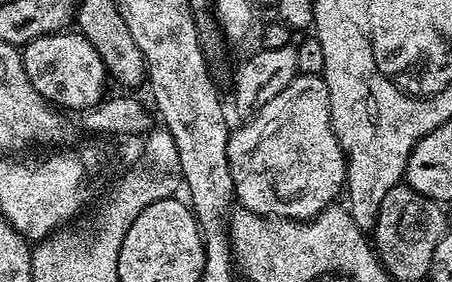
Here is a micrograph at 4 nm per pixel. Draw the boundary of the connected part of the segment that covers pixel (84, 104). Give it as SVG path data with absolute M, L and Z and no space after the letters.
M80 32L69 33L48 34L31 40L21 50L21 59L23 60L23 68L27 72L27 80L31 80L31 84L36 90L52 105L65 112L68 110L84 112L93 109L106 97L105 82L107 83L107 75L103 60L99 60L99 52L95 52L95 48L91 48L91 40L87 40L84 34Z

